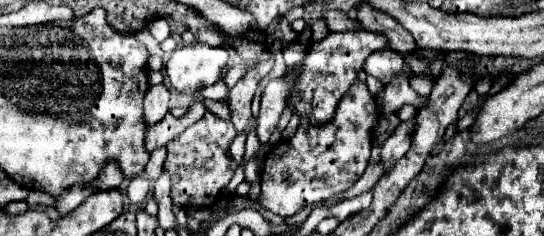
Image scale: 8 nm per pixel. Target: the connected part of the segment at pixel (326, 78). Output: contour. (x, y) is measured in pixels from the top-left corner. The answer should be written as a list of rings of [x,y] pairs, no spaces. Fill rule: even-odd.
[[[363,30],[363,32],[331,32],[321,42],[309,44],[307,50],[303,52],[303,60],[295,66],[287,66],[287,70],[285,70],[285,76],[297,74],[297,78],[291,82],[287,106],[299,116],[307,116],[311,126],[329,124],[337,112],[341,98],[351,88],[351,84],[355,84],[357,72],[361,70],[363,60],[371,52],[385,48],[385,46],[387,46],[385,36],[375,36],[375,32],[367,32],[367,30]]]

